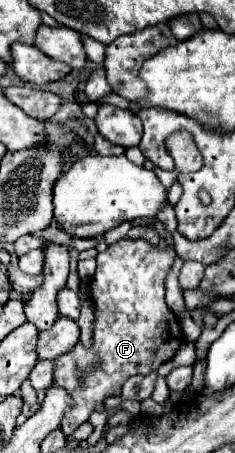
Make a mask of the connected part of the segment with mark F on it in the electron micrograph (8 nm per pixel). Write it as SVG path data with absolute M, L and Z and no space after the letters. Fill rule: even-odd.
M122 238L96 256L98 268L94 280L88 284L90 296L94 296L92 348L78 342L68 354L54 362L54 384L60 384L60 388L68 388L68 392L72 392L72 408L60 424L60 430L66 436L72 436L74 430L90 418L96 404L104 404L104 398L118 394L130 376L158 370L158 366L172 360L178 348L186 342L178 318L164 302L166 268L172 266L174 258L176 252L172 248L158 250L146 240L128 238ZM78 366L90 370L84 384L80 384L74 376Z

